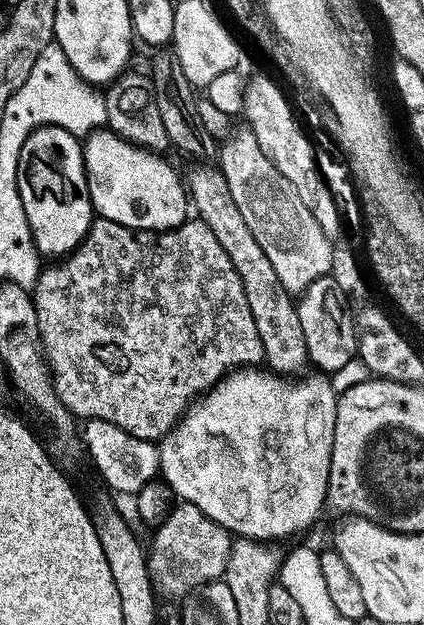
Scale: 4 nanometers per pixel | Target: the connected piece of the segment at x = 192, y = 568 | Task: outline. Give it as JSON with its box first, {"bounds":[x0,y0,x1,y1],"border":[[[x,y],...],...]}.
{"bounds":[146,502,233,598],"border":[[[190,502],[174,505],[152,534],[154,536],[151,548],[149,546],[147,550],[146,564],[152,580],[163,596],[165,594],[183,598],[193,588],[216,581],[224,575],[233,536]]]}

